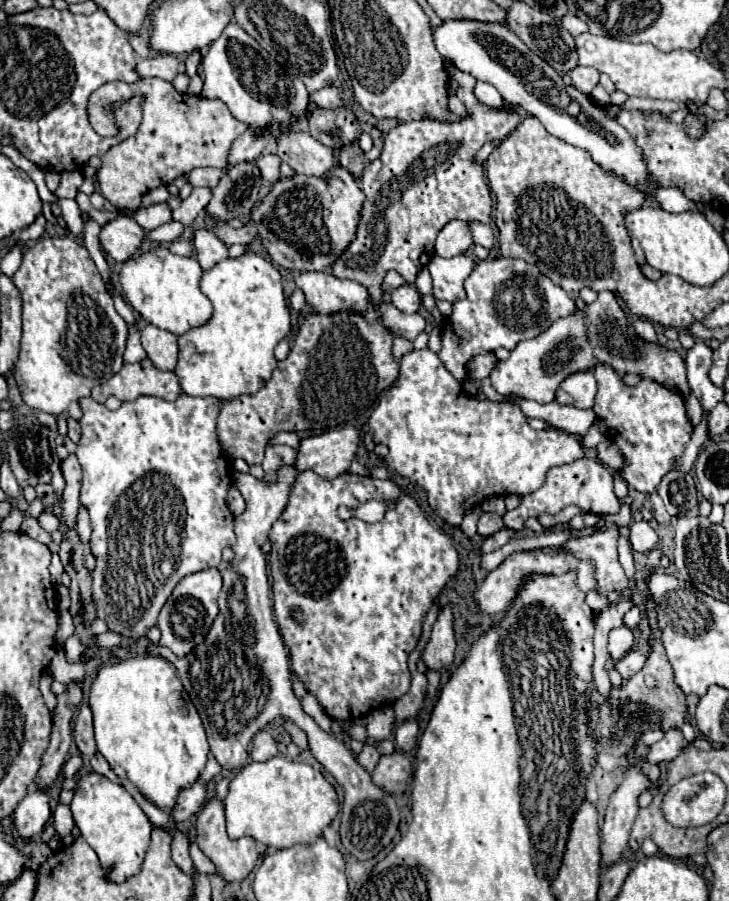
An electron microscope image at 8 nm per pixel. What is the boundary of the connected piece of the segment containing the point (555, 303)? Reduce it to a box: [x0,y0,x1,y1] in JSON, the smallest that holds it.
[438,258,576,382]

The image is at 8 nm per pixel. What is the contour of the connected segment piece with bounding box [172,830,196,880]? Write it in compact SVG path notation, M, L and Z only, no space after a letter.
M174 830L174 842L172 842L172 860L176 862L176 866L188 874L192 880L196 878L196 868L194 868L194 862L190 858L190 852L188 852L188 838L186 834Z

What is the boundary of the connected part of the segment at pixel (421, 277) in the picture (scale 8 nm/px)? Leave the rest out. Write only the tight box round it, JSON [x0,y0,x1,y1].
[415,267,433,295]

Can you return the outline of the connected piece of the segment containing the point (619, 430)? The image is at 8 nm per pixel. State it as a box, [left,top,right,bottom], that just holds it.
[594,364,694,492]

